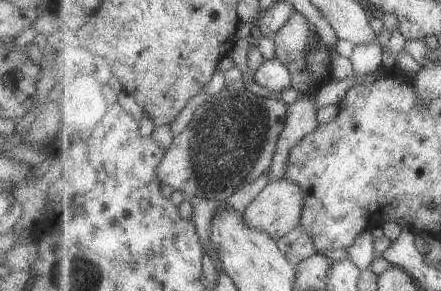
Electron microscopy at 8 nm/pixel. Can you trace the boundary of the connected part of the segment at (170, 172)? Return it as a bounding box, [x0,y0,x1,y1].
[157,88,290,205]

